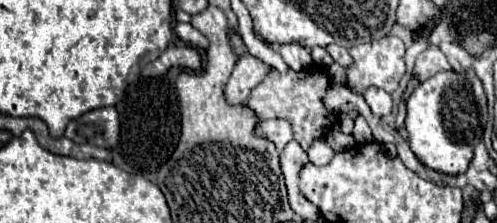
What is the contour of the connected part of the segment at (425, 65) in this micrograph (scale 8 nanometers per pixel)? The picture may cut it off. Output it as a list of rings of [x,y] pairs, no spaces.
[[[429,44],[429,48],[425,52],[421,52],[415,62],[415,74],[421,80],[427,80],[431,74],[443,72],[443,70],[451,70],[445,54],[441,52],[441,48],[437,44]]]

